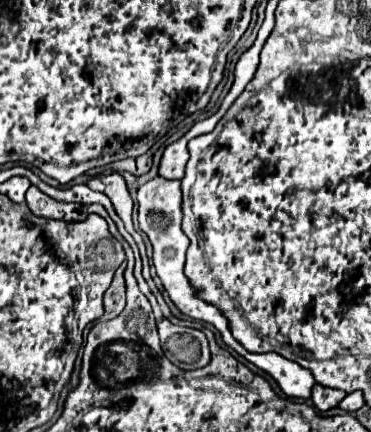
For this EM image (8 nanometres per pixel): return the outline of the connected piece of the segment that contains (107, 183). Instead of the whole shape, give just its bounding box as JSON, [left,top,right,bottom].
[89,174,137,243]

